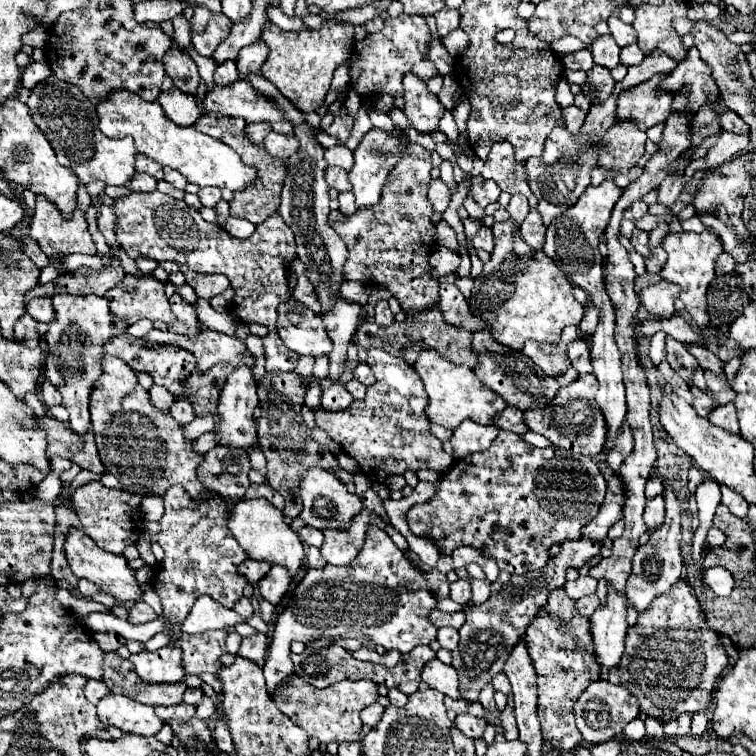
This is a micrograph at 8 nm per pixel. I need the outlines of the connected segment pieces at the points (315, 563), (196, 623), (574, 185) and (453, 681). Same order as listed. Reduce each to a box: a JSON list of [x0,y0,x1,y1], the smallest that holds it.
[[306,547,326,567],[180,597,246,633],[524,127,598,227],[422,659,460,699]]

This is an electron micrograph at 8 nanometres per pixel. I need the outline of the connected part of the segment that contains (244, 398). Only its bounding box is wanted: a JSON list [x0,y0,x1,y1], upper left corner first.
[214,367,258,453]

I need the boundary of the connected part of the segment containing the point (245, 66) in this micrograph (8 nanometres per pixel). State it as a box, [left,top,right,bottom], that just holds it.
[238,41,268,79]

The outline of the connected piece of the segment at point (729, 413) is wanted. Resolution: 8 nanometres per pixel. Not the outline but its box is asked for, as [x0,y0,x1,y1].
[708,403,738,433]

